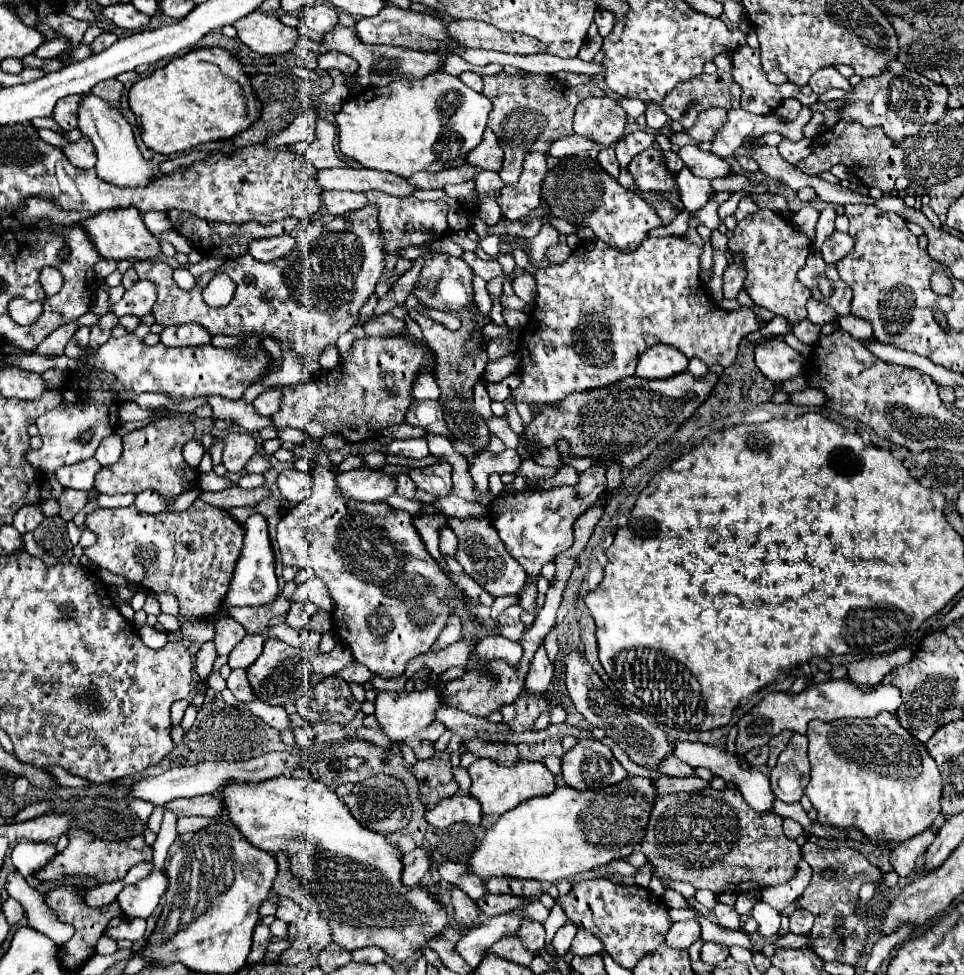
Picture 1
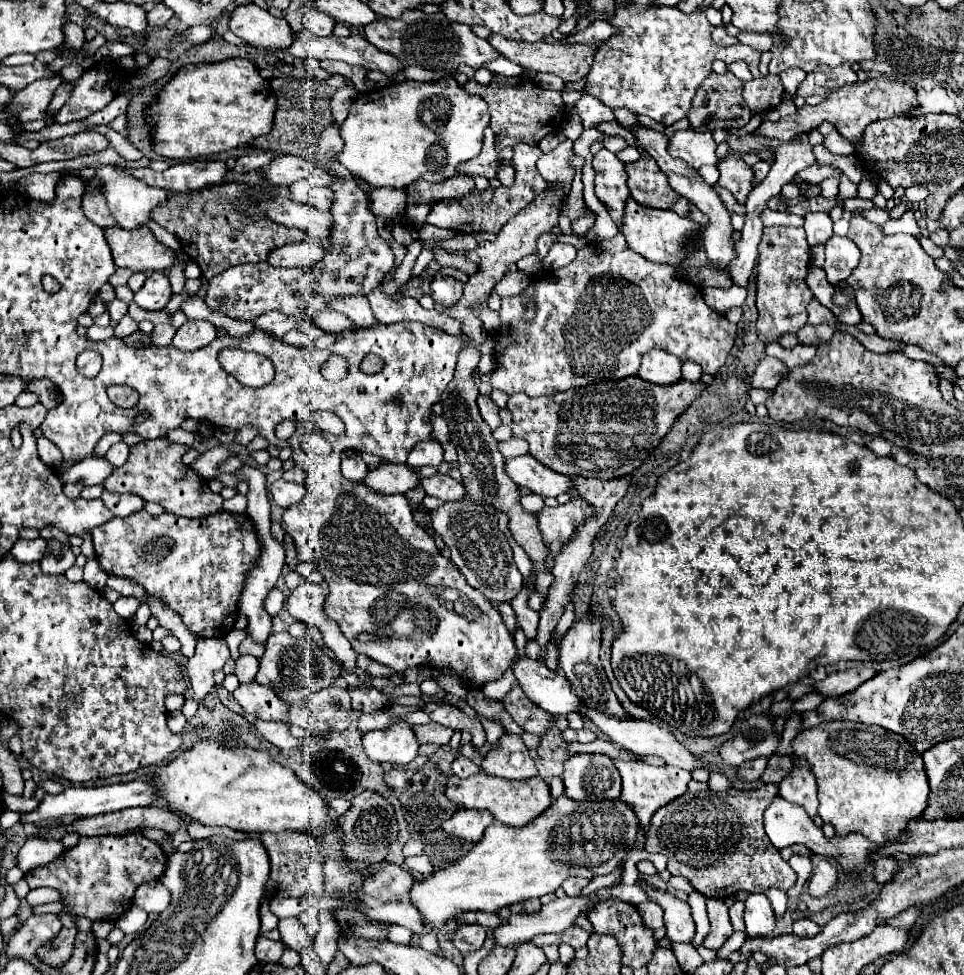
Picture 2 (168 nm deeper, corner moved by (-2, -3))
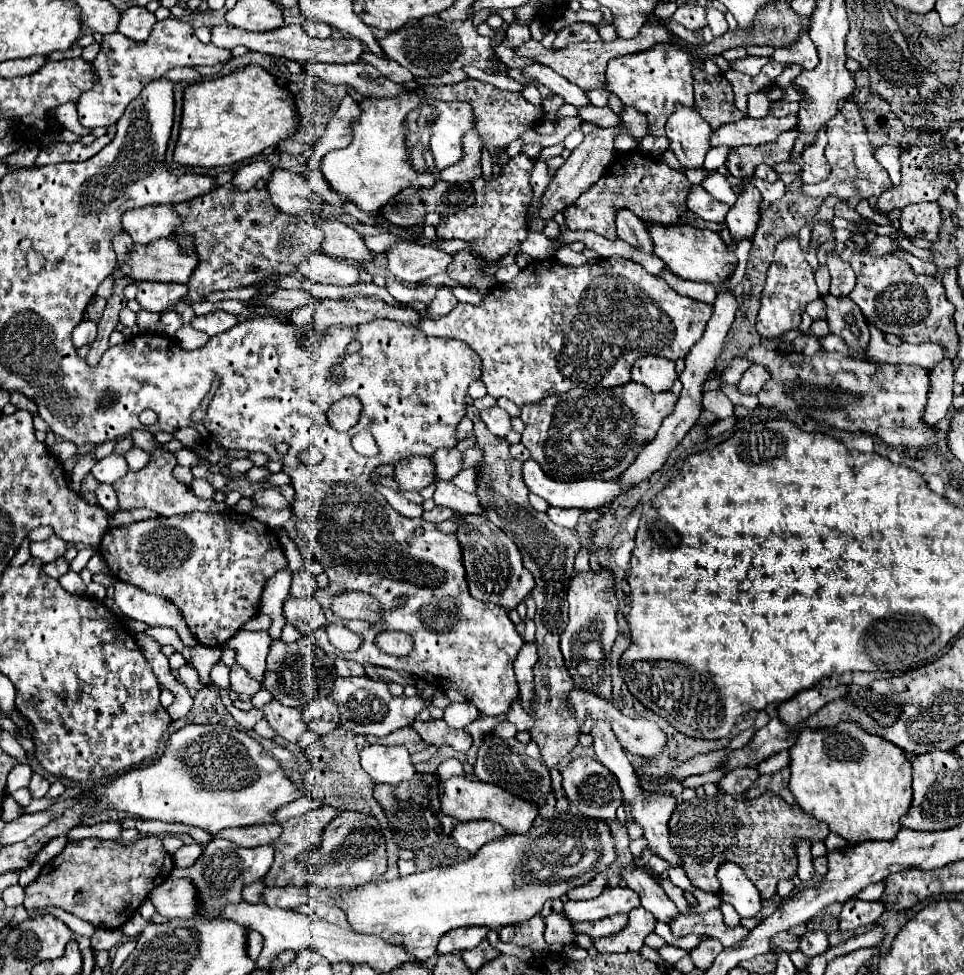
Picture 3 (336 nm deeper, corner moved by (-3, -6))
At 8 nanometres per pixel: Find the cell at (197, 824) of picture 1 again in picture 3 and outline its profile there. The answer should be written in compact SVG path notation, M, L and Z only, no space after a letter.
M261 824L261 826L249 826L249 828L227 828L217 832L217 836L235 842L237 846L253 848L263 844L273 844L281 836L283 828L281 824Z

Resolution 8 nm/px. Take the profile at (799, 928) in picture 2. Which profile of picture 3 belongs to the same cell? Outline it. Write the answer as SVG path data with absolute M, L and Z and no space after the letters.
M817 930L817 932L809 932L805 936L801 936L801 948L799 948L805 956L813 958L819 954L825 954L829 950L829 942L827 942L827 934Z

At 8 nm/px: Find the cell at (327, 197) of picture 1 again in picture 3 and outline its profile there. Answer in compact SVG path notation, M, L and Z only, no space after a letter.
M273 170L267 180L269 200L277 210L285 214L301 214L301 212L317 212L319 206L309 200L309 186L305 176L291 170Z

